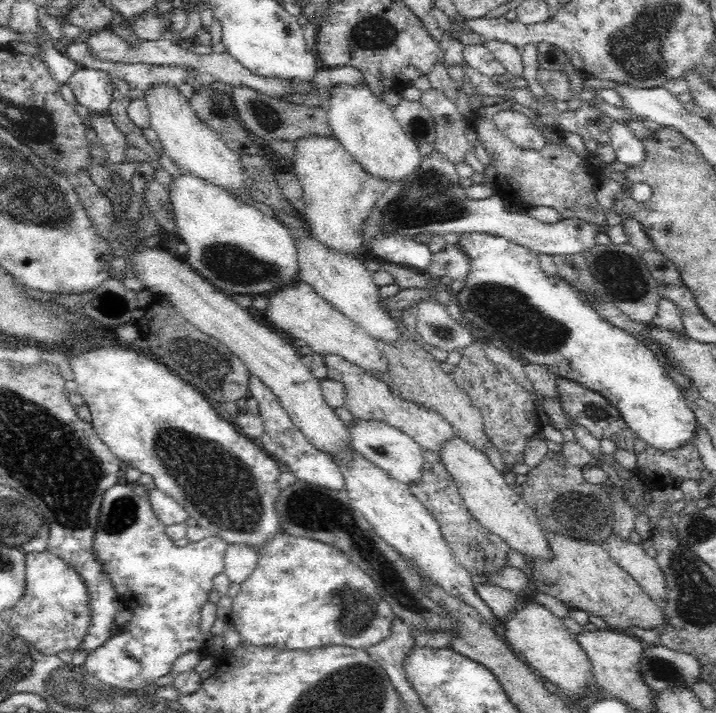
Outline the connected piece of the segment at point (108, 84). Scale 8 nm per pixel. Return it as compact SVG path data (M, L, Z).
M80 67L71 75L69 87L77 102L96 114L110 115L114 93L113 78L106 71L88 67Z

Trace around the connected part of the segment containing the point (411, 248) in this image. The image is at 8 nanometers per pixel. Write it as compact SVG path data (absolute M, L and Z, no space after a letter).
M378 235L369 247L379 260L404 264L423 273L431 263L432 252L429 246L404 236Z

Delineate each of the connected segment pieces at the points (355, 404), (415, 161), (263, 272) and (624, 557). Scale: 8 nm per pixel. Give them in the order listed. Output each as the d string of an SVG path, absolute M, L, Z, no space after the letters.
M324 353L323 357L327 368L327 378L344 385L345 403L342 410L347 418L383 421L411 437L421 447L422 451L440 452L440 446L450 438L455 437L449 423L435 409L416 404L415 401L404 400L403 397L395 394L390 385L383 380L376 378L370 372L367 373L357 364L342 356L336 356L335 353Z
M334 84L330 102L325 106L332 134L343 145L352 158L364 167L364 171L372 178L376 178L384 184L402 182L408 176L414 174L415 170L422 164L423 156L418 153L417 144L404 132L402 125L394 118L393 111L364 84Z
M185 172L174 178L170 200L172 209L176 212L178 234L190 248L185 257L186 262L190 262L200 276L210 280L219 290L242 294L242 300L246 300L246 294L268 294L272 288L281 288L282 285L298 281L296 243L276 218L232 197L226 189L208 184L200 177Z
M610 533L602 543L613 562L628 575L636 579L642 590L658 602L661 609L665 606L665 578L655 558L645 553L641 544L630 542L617 533Z

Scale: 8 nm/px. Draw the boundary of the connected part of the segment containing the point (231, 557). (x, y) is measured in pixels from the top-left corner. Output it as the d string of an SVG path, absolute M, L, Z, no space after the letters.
M229 544L224 556L224 573L230 582L242 584L258 566L258 552L246 544Z

